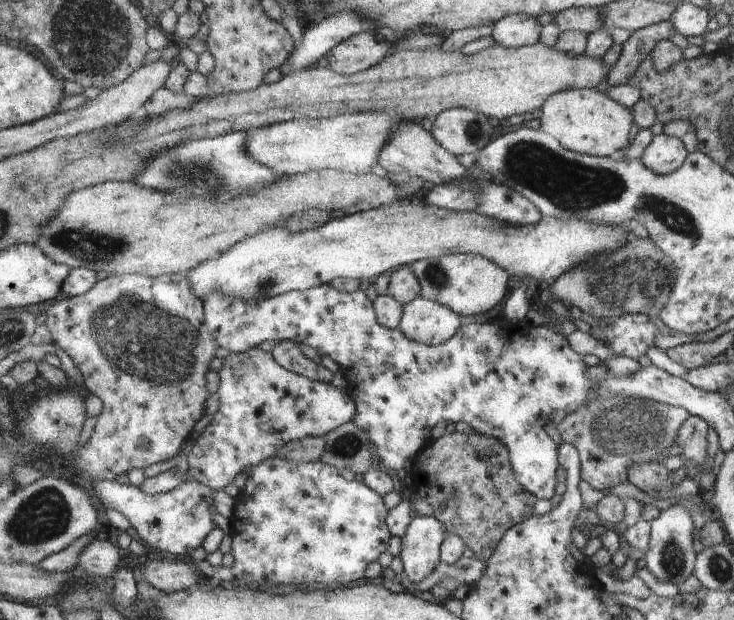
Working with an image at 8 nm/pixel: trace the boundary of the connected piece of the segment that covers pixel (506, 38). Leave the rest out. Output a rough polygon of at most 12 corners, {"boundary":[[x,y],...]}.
{"boundary":[[509,15],[491,35],[505,48],[539,43],[543,27],[533,16]]}

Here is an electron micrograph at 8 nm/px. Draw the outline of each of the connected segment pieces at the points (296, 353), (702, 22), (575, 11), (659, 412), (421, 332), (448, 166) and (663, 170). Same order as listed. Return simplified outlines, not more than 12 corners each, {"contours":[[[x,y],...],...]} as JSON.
{"contours":[[[295,341],[277,342],[270,353],[295,374],[329,384],[334,372],[312,362]],[[679,3],[670,19],[674,32],[701,36],[710,18],[705,10]],[[575,7],[557,13],[561,32],[587,36],[604,28],[596,8]],[[599,398],[557,429],[597,492],[662,461],[684,408]],[[419,296],[404,305],[400,329],[439,346],[463,324],[451,308]],[[417,121],[400,122],[377,168],[434,186],[471,176]],[[660,133],[639,162],[653,174],[667,176],[687,153],[680,140]]]}

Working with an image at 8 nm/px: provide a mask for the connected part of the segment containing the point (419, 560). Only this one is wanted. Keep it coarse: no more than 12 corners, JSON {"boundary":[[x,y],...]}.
{"boundary":[[415,515],[399,554],[410,582],[439,566],[445,538],[439,519]]}

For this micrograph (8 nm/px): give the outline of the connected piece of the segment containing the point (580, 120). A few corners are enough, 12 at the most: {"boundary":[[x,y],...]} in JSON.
{"boundary":[[603,91],[548,98],[543,130],[567,150],[611,156],[633,113]]}

